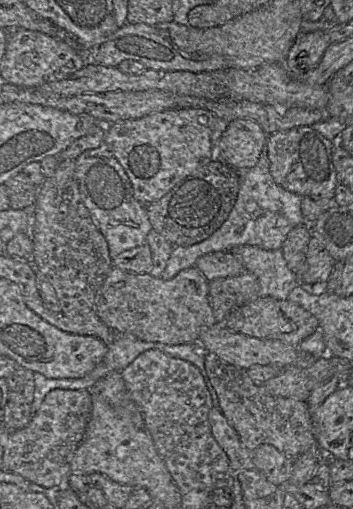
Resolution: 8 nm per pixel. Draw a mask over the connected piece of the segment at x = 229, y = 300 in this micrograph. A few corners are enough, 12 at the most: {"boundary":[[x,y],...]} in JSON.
{"boundary":[[248,271],[210,281],[217,324],[233,309],[259,298],[259,282]]}

